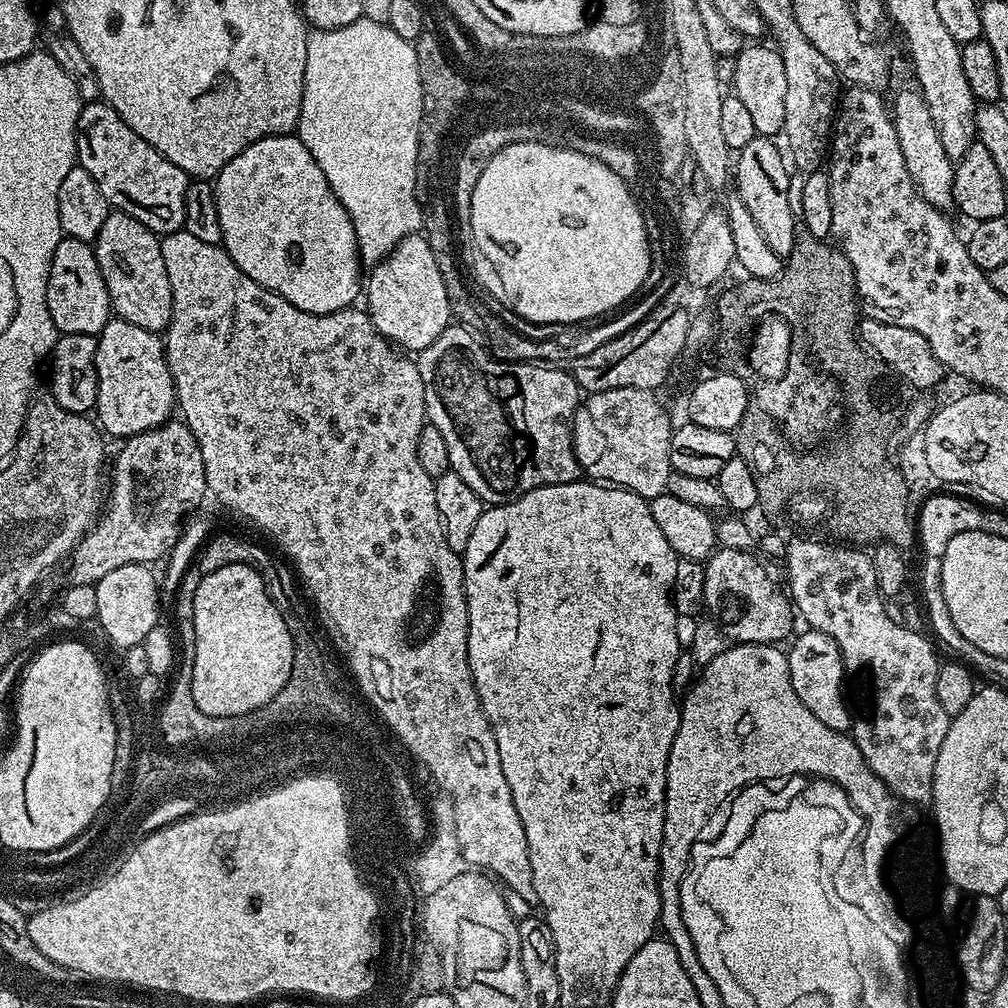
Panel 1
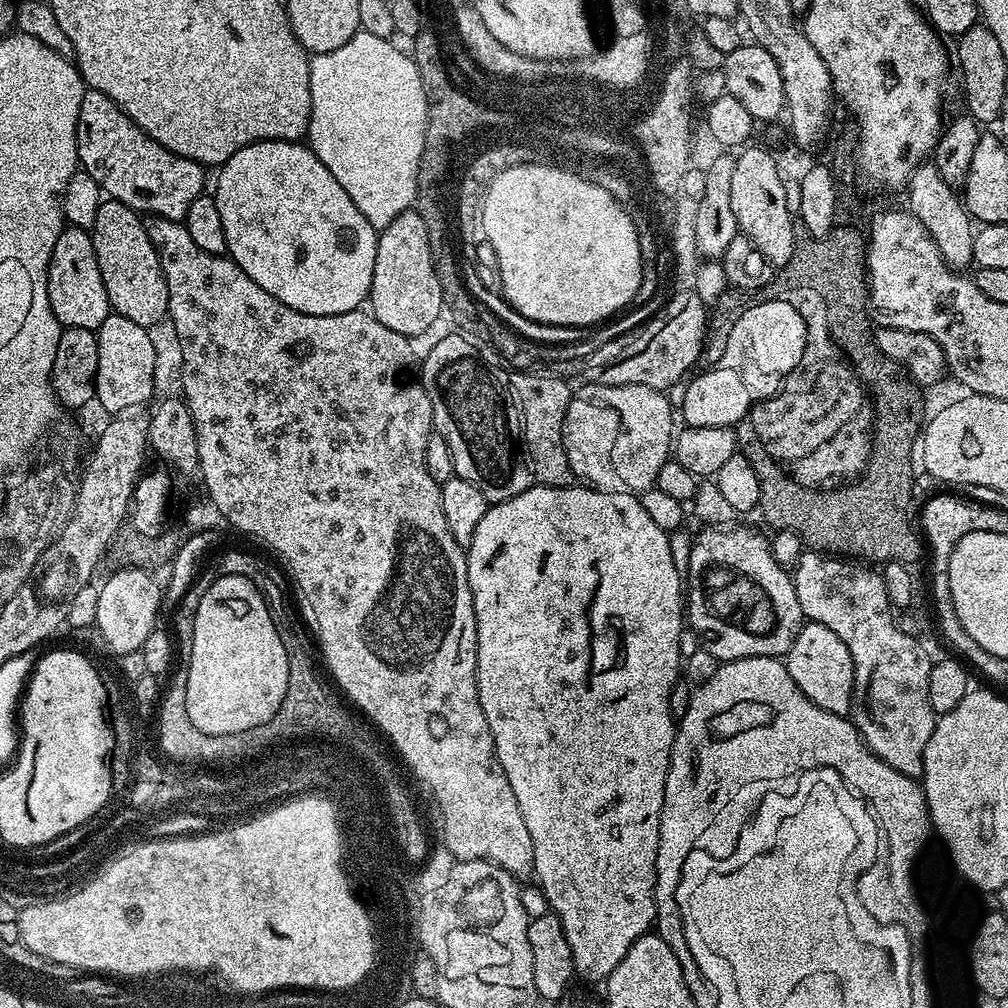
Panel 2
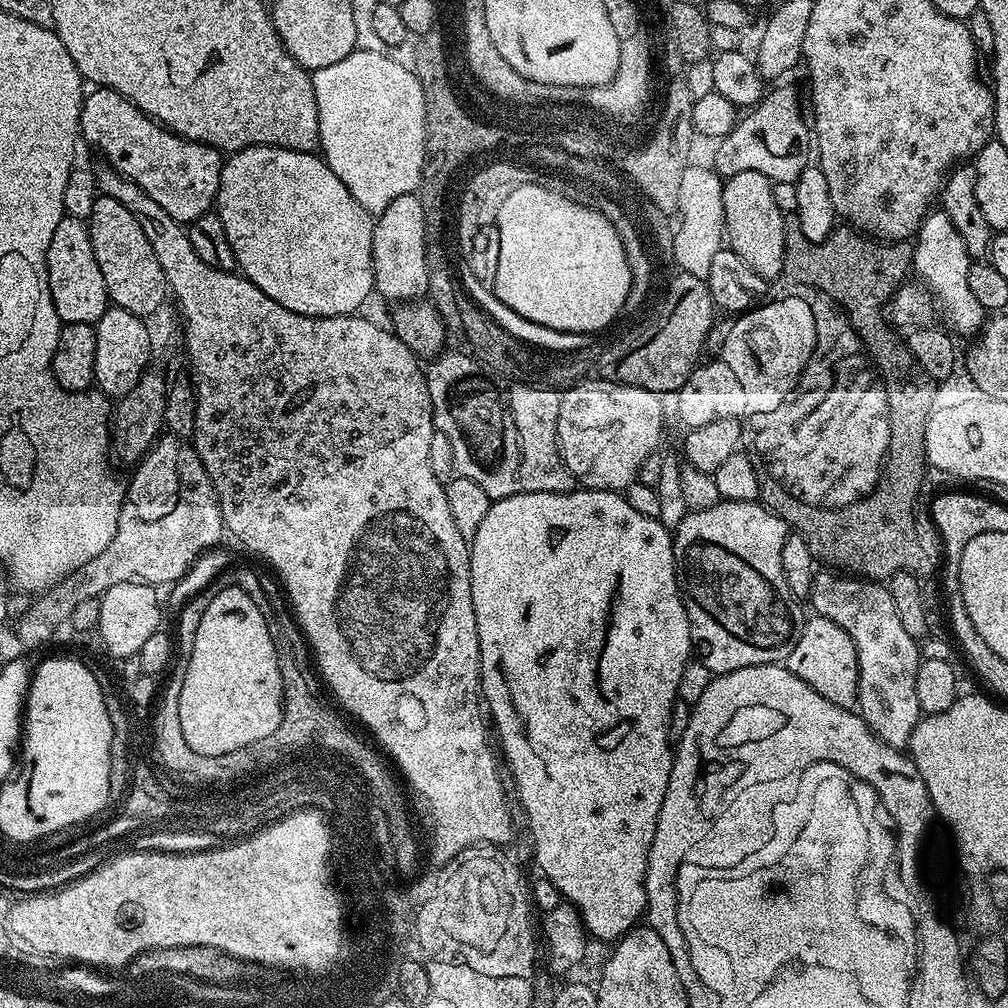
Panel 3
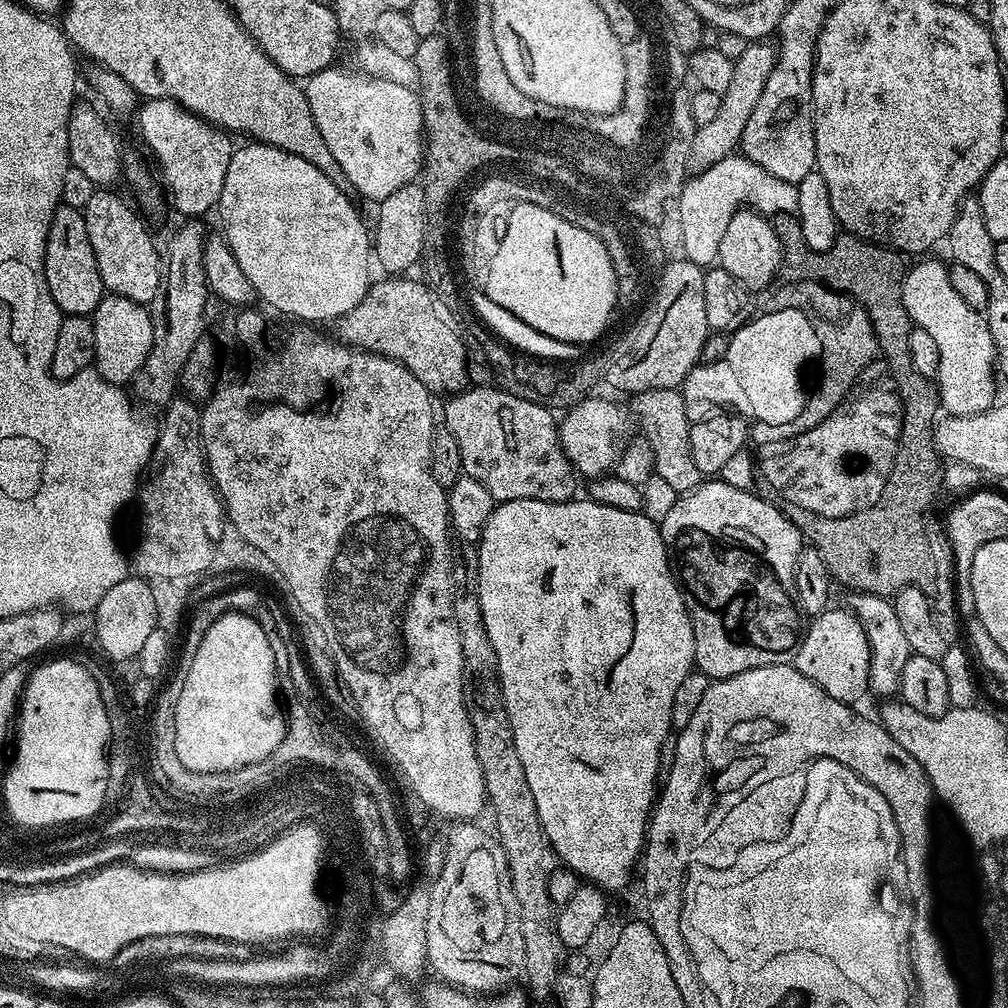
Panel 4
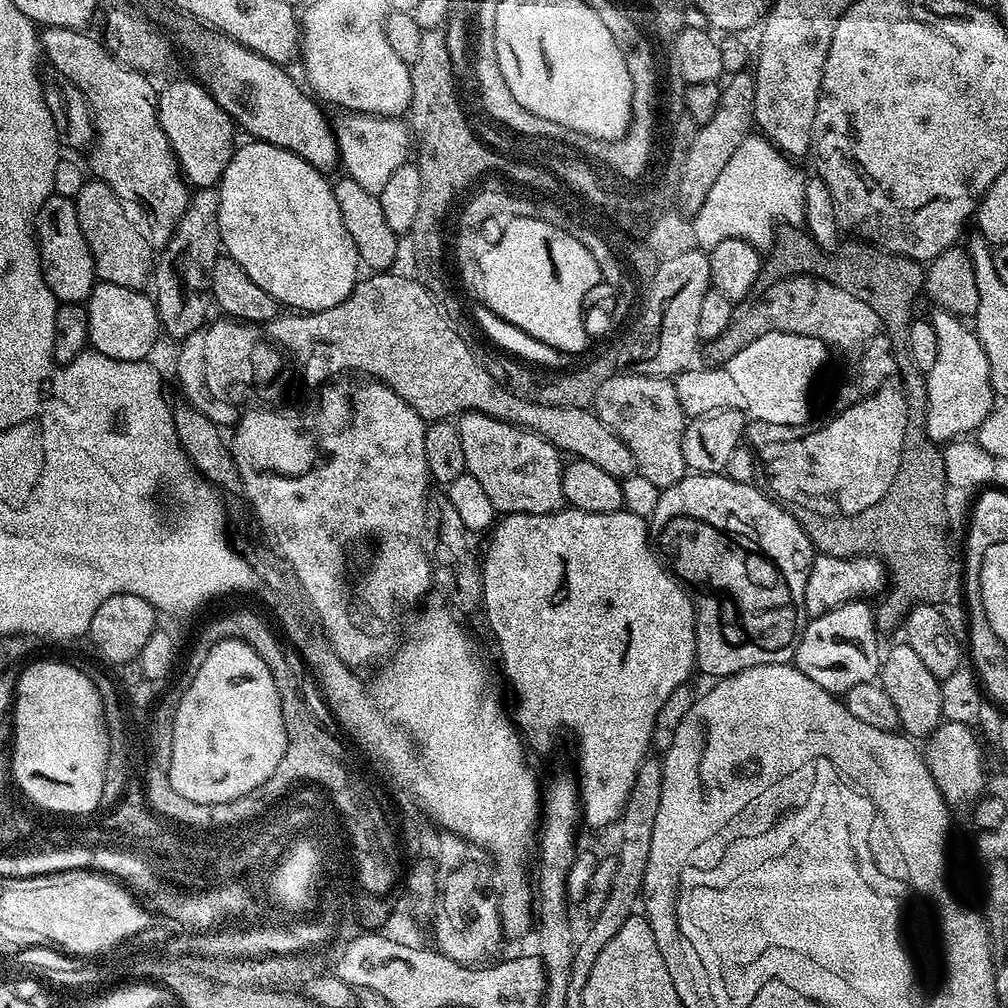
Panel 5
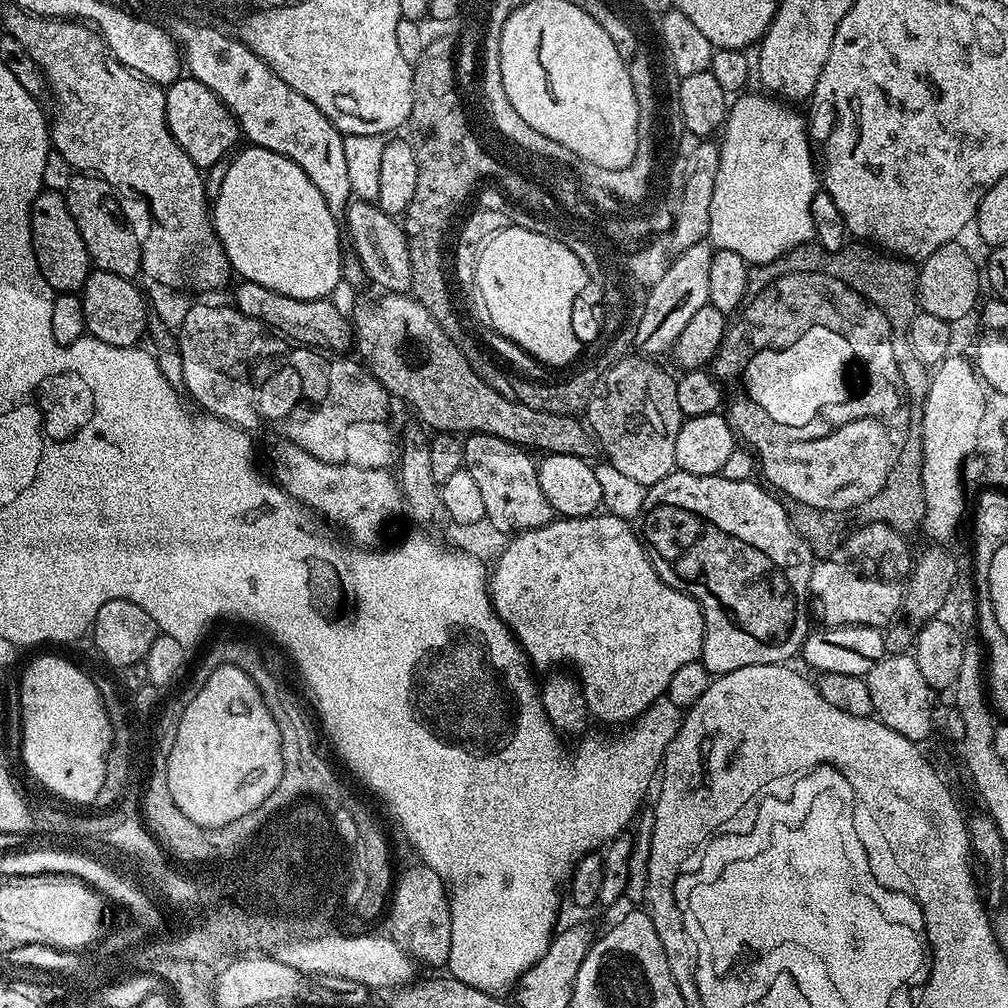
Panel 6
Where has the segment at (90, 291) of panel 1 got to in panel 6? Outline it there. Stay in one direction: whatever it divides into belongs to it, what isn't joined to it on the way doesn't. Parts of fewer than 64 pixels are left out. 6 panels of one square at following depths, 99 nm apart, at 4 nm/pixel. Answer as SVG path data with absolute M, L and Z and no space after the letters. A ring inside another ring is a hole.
M41 190L36 195L30 214L30 230L36 255L35 271L40 271L41 278L53 288L53 293L79 293L88 277L90 261L86 242L82 242L82 234L78 234L78 226L74 226L74 218L61 193Z

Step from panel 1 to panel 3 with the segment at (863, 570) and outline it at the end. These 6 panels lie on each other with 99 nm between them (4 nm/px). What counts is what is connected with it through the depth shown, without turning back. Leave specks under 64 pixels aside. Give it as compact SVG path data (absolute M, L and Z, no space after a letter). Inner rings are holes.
M822 571L812 577L811 611L830 618L830 622L838 622L858 650L858 714L884 744L907 749L910 734L914 734L914 726L922 715L915 689L922 661L921 645L917 637L906 634L902 627L902 618L898 618L898 610L894 610L891 587L852 574Z

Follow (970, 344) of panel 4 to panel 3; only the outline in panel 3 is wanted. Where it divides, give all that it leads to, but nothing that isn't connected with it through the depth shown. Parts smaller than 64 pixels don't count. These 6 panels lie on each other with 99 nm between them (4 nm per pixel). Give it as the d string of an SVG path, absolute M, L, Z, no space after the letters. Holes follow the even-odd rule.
M943 210L929 211L914 237L911 271L914 276L916 272L915 279L927 289L938 308L940 303L940 308L944 311L943 323L953 333L961 332L964 336L970 335L969 337L979 333L986 323L986 309L970 291L970 266L973 262L973 257L969 256L948 215Z

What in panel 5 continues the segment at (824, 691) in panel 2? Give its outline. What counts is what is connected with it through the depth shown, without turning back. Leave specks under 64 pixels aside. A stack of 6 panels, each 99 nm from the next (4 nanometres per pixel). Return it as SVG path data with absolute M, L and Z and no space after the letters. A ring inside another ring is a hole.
M849 602L830 608L821 616L813 616L804 627L794 666L818 682L822 690L833 694L849 692L862 682L873 682L879 677L882 661L881 637L876 630L876 617L864 602Z

